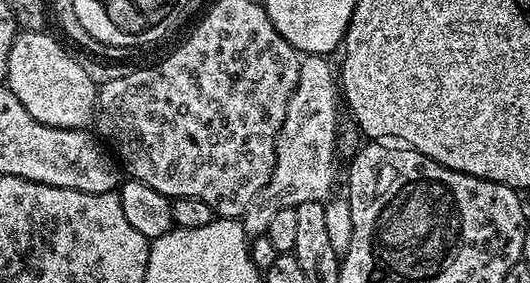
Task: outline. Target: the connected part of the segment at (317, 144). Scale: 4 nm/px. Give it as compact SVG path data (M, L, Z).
M322 54L306 55L299 63L299 71L297 72L297 88L293 88L293 96L289 96L289 108L285 108L285 120L281 124L281 132L275 137L275 163L273 164L273 176L269 176L269 184L265 184L265 188L261 188L261 192L257 192L257 196L249 204L249 208L245 208L241 219L243 231L248 236L263 236L266 235L270 222L273 221L273 216L277 216L277 212L282 210L294 210L296 206L301 204L309 204L310 202L323 202L324 199L332 193L331 185L335 182L335 158L337 159L337 143L339 141L339 128L341 125L339 118L339 106L341 110L341 88L337 83L337 74L331 71L331 66L326 57Z

